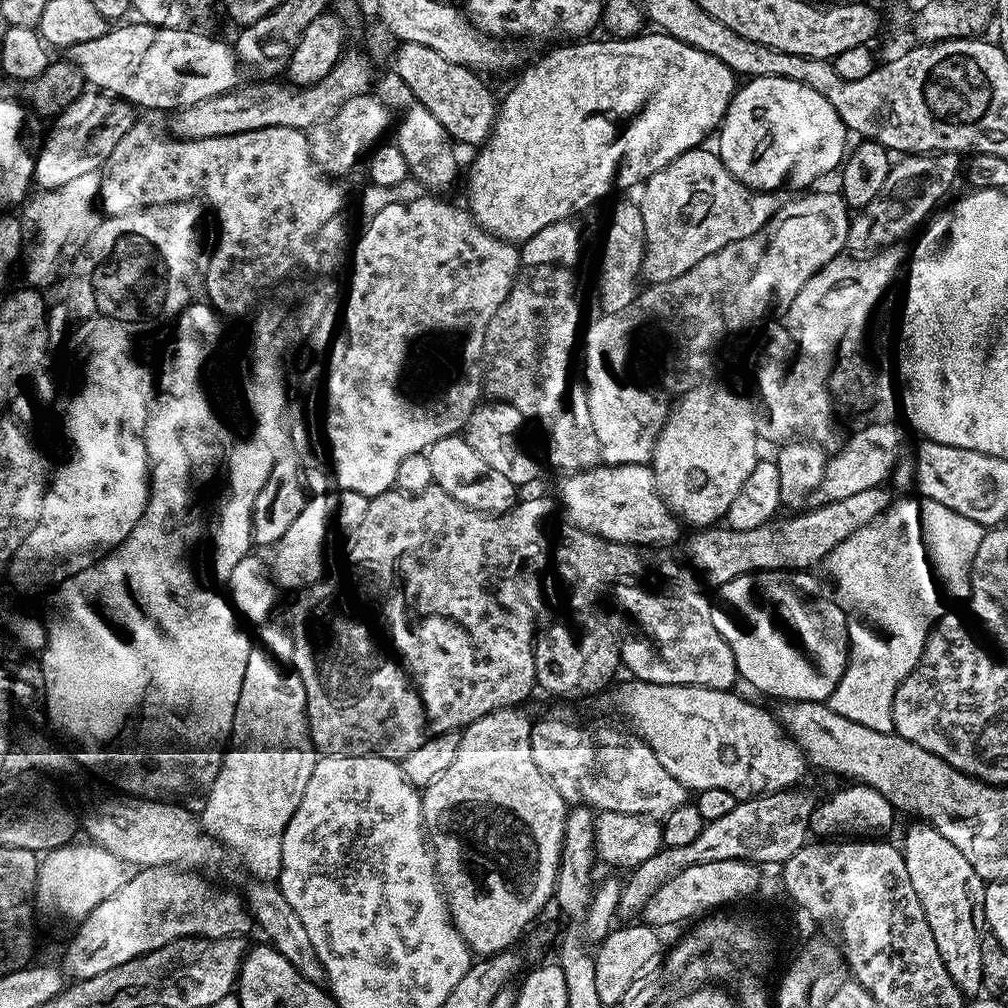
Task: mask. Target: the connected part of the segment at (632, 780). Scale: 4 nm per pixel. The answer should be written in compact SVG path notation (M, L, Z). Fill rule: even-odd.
M560 716L537 719L530 734L534 766L538 766L542 778L558 790L568 806L663 818L670 814L670 810L689 803L689 789L666 774L643 740L620 728L611 728L608 724L575 724Z

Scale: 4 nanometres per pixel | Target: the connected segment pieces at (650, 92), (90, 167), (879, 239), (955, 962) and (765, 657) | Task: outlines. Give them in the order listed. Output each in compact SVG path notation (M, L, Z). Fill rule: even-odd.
M652 30L649 36L637 35L635 38L604 38L608 40L592 40L584 38L579 42L564 42L553 52L545 54L541 60L536 60L516 80L516 85L505 94L504 100L499 101L496 114L496 124L492 127L492 133L484 141L476 161L472 164L472 173L468 176L468 201L467 207L476 218L477 224L481 224L485 230L502 240L509 242L521 242L520 240L535 241L546 226L550 226L559 220L575 217L575 212L596 204L612 187L617 184L620 188L632 188L643 185L651 176L658 174L670 162L674 162L682 154L686 154L692 148L701 147L708 135L719 129L724 115L728 113L728 107L732 97L736 94L738 77L731 72L714 54L706 54L686 42L682 42L673 36L659 30Z
M85 90L51 121L52 129L38 148L35 187L50 191L82 174L100 172L110 158L110 153L114 151L114 146L122 142L126 130L130 130L137 119L137 109L127 100L99 90Z
M922 152L901 155L893 163L882 194L878 194L878 198L874 198L874 202L866 205L855 217L848 238L847 251L852 254L871 254L879 252L880 249L903 245L904 239L915 234L916 227L935 210L942 198L951 190L956 178L959 179L961 170L962 160L955 152Z
M912 823L916 824L905 830L902 843L910 886L914 886L914 894L922 906L946 974L965 997L975 997L982 988L982 928L978 917L984 911L985 881L974 874L974 866L970 866L970 862L958 854L958 846L950 846L950 842L946 842L946 838L942 838L942 834L938 834L932 825Z
M811 571L751 572L723 585L724 597L714 611L714 626L734 654L739 679L768 696L777 696L780 702L827 701L847 666L848 616L843 604L824 589L819 578Z

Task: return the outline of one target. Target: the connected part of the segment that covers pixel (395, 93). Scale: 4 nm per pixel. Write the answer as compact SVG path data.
M388 74L378 80L375 81L374 92L380 97L381 102L392 110L404 108L404 113L398 116L398 123L394 128L394 143L398 150L402 150L402 158L406 158L411 179L417 184L423 184L425 189L433 193L447 193L444 191L455 182L456 175L460 172L460 160L456 157L457 145L446 130L446 126L442 126L442 122L438 122L438 118L434 118L434 114L430 114L426 106L416 103L414 94L410 94L410 86L406 86L402 78Z

